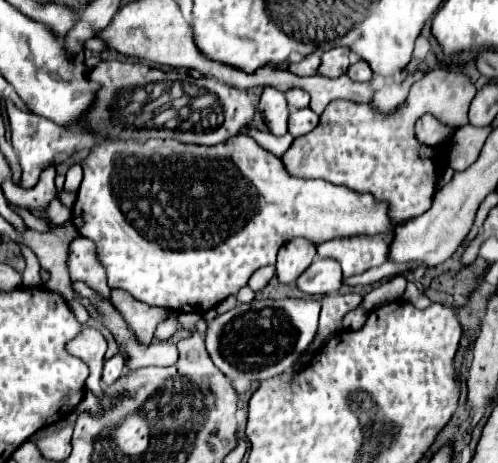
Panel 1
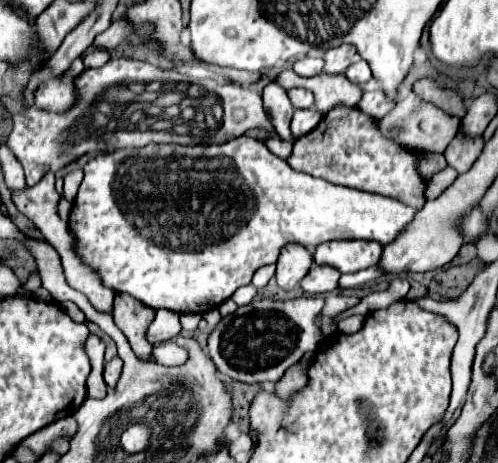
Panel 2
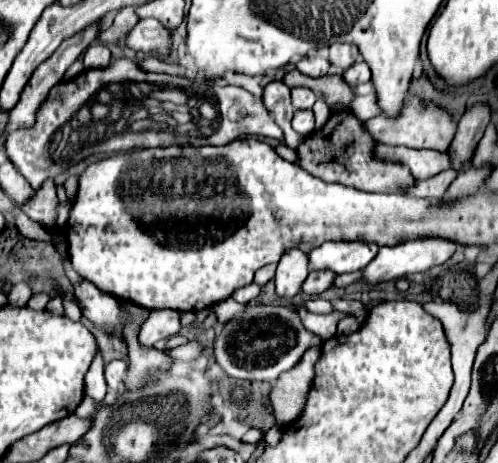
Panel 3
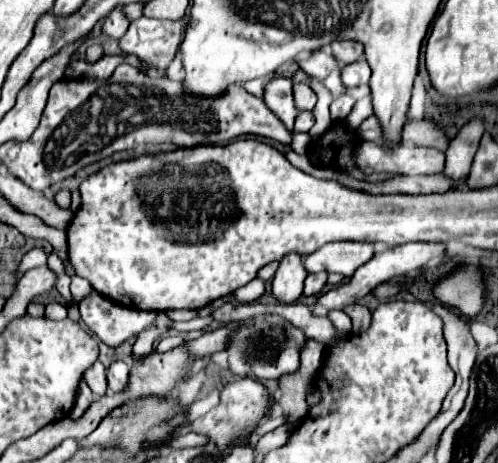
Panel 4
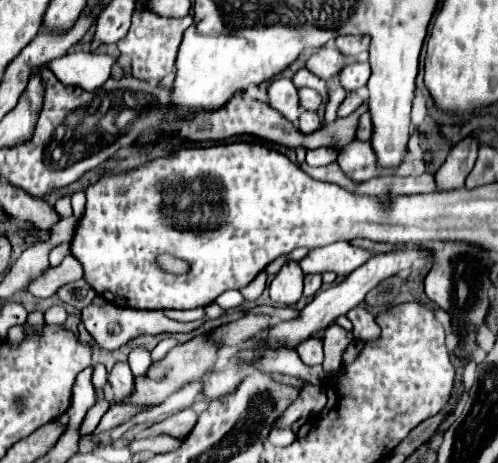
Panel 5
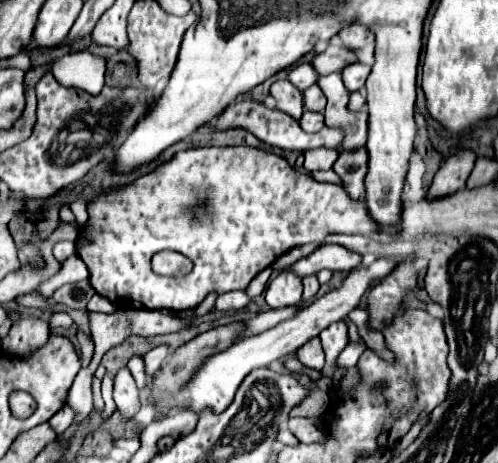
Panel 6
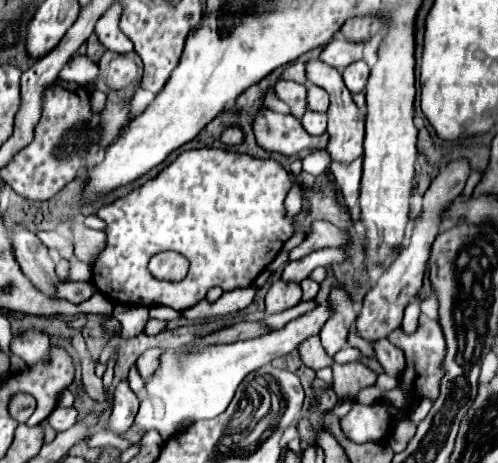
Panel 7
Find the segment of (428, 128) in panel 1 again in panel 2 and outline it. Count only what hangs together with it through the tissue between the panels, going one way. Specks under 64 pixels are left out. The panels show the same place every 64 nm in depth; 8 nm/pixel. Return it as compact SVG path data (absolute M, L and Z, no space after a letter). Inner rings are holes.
M414 94L408 98L402 98L394 110L390 110L382 120L382 132L386 136L392 136L394 140L398 140L402 146L418 150L418 152L444 152L444 148L450 144L452 136L456 136L456 130L460 126L460 122L444 112L440 112L436 106L432 104L424 104L420 102Z

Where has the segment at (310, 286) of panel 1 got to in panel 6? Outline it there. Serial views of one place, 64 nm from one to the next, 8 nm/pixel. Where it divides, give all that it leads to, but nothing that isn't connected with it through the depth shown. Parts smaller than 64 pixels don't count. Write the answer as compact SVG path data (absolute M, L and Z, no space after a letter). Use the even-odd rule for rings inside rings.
M306 276L304 278L304 300L312 300L316 296L318 288L320 288L318 278L316 276Z

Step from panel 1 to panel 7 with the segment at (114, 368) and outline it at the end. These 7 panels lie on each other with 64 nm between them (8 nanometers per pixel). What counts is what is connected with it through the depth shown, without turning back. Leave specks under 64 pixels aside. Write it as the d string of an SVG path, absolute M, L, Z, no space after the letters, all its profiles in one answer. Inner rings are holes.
M122 380L116 390L114 390L114 402L112 402L112 416L110 416L110 430L114 430L116 434L126 432L136 414L138 414L138 406L140 400L138 396L130 390L128 380Z

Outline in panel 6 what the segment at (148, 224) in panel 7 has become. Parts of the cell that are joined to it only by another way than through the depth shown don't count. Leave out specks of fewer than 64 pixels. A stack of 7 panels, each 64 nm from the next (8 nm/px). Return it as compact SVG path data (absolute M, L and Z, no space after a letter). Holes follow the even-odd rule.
M252 146L224 148L190 148L176 152L168 162L134 182L114 188L106 194L96 194L88 202L88 222L82 228L78 256L90 272L90 286L116 308L148 308L148 310L192 310L210 294L230 290L246 290L252 278L268 268L280 254L290 248L324 242L328 234L362 234L372 236L386 232L376 224L364 200L352 200L342 186L316 182L310 174L292 168L286 158ZM160 250L174 250L188 256L194 268L188 276L160 276L152 270L150 260Z

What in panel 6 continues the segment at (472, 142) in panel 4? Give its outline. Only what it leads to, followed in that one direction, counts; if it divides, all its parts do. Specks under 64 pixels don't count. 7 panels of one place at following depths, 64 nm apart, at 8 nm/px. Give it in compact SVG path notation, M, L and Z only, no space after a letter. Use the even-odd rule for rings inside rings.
M458 150L456 154L448 156L446 162L436 172L428 196L440 198L466 188L466 180L474 168L474 162L476 162L476 154L472 150Z

